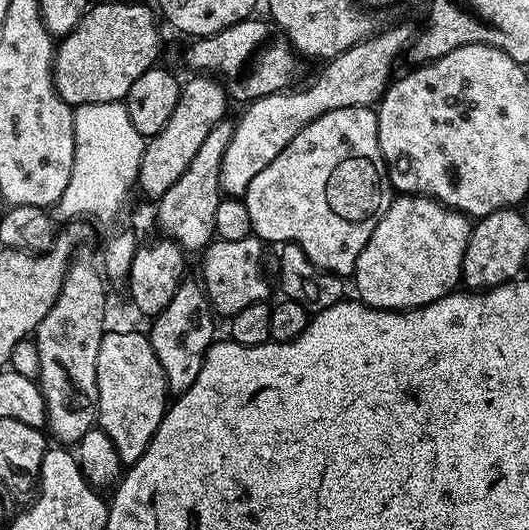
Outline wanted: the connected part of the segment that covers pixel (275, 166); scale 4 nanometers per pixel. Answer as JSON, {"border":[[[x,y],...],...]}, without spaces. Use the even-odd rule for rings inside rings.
{"border":[[[368,106],[329,110],[309,122],[249,182],[245,203],[250,231],[260,240],[272,246],[299,244],[324,272],[347,278],[392,199],[391,179],[381,154],[379,118],[376,109]]]}

